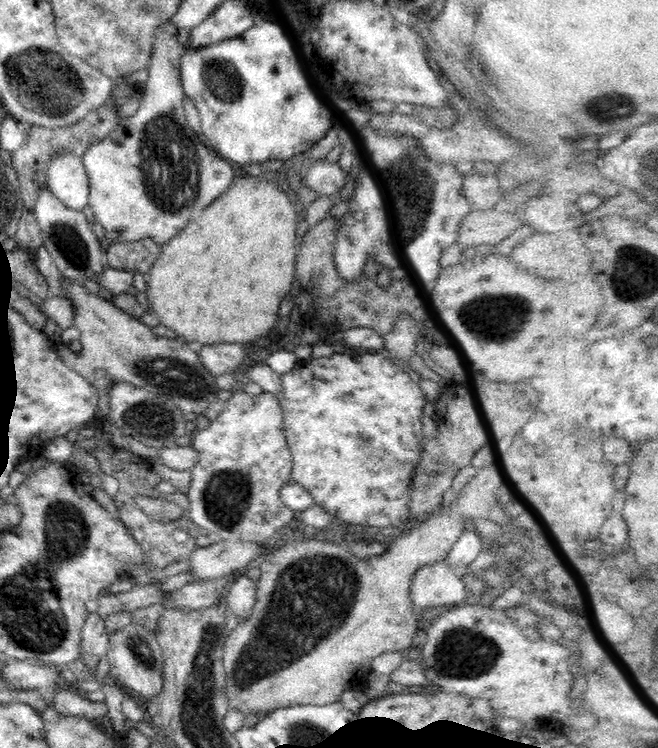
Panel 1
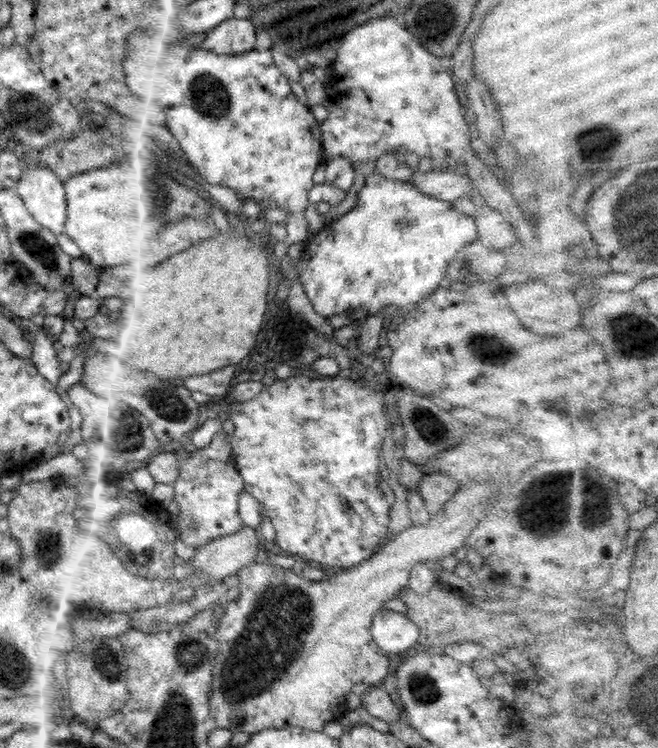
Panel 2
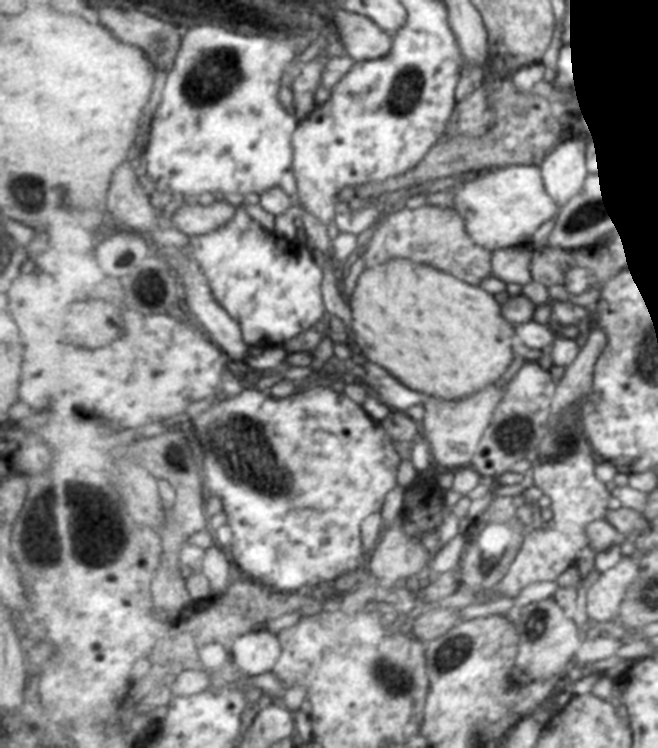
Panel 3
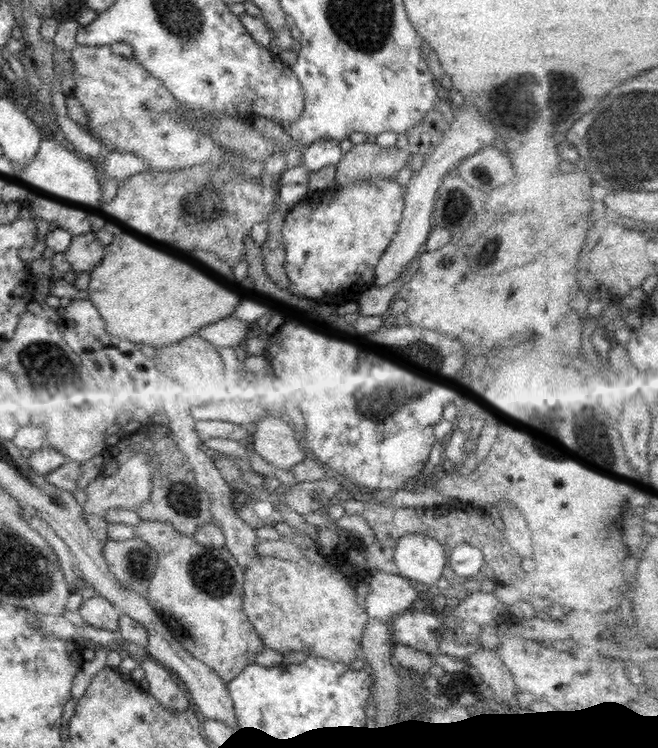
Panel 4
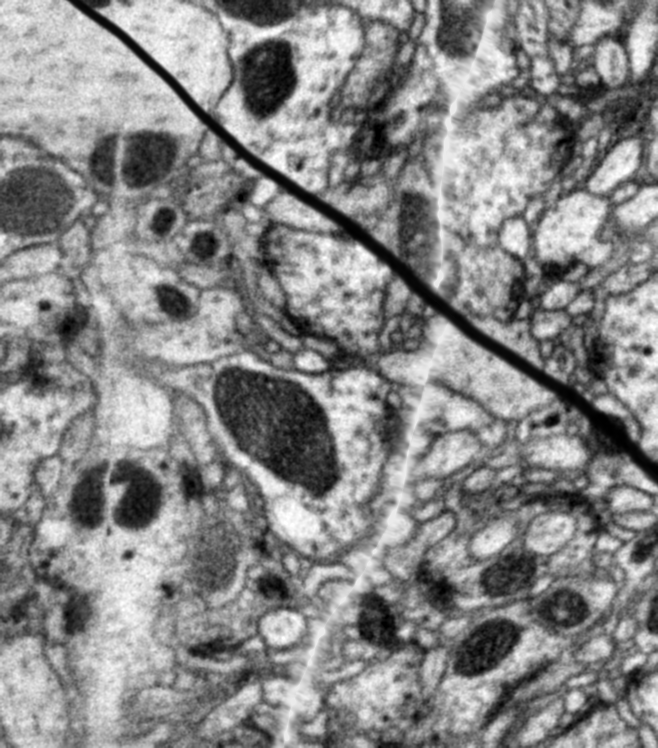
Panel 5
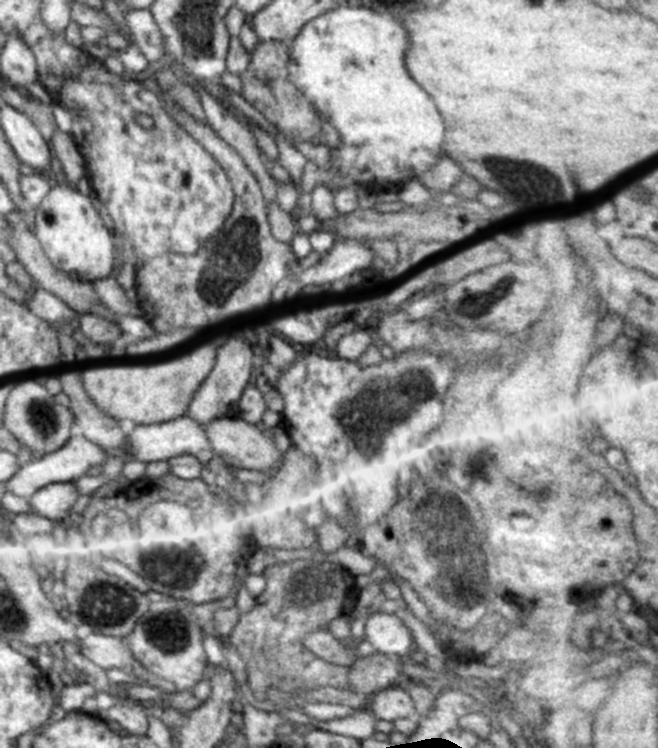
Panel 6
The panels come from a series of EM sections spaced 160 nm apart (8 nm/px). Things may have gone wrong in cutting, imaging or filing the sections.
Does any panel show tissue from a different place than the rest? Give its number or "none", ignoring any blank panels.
none

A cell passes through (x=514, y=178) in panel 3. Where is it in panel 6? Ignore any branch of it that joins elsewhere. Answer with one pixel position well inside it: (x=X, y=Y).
(x=70, y=231)

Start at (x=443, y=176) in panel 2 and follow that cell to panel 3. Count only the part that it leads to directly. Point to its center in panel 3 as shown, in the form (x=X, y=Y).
(x=194, y=220)

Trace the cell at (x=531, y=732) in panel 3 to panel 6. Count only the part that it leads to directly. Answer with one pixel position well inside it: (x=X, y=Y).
(x=129, y=716)

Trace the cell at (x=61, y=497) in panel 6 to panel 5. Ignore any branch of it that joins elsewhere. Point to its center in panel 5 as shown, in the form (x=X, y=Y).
(x=625, y=499)

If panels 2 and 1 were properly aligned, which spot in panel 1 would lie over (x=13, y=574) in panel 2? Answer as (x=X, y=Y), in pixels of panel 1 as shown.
(x=32, y=539)

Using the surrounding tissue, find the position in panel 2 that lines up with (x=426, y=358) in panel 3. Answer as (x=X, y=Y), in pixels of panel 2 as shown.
(x=186, y=352)

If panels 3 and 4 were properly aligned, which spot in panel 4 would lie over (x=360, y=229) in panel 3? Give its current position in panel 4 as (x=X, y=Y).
(x=231, y=186)

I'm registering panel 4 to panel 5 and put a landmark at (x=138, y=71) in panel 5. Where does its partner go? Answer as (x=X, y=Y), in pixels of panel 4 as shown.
(x=524, y=5)

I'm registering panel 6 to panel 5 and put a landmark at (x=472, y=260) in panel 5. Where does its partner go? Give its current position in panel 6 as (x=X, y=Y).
(x=180, y=262)

